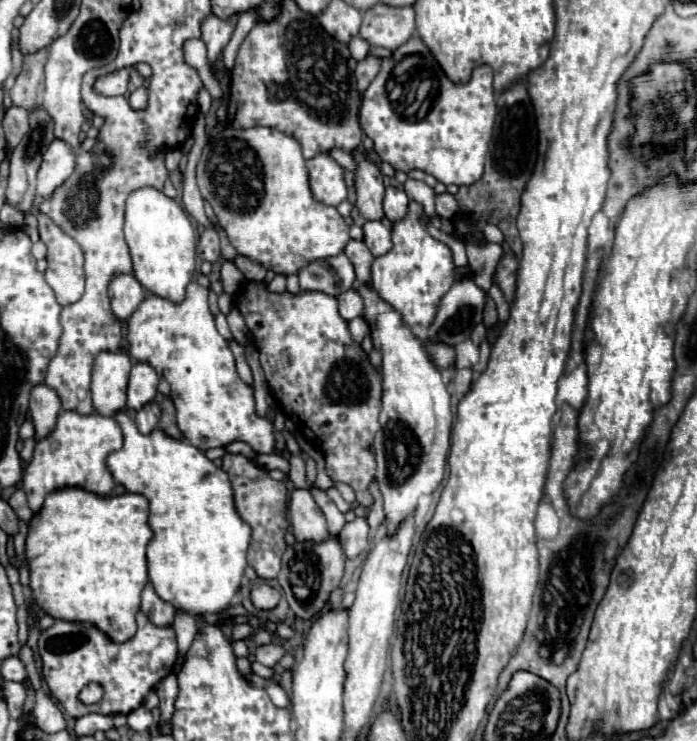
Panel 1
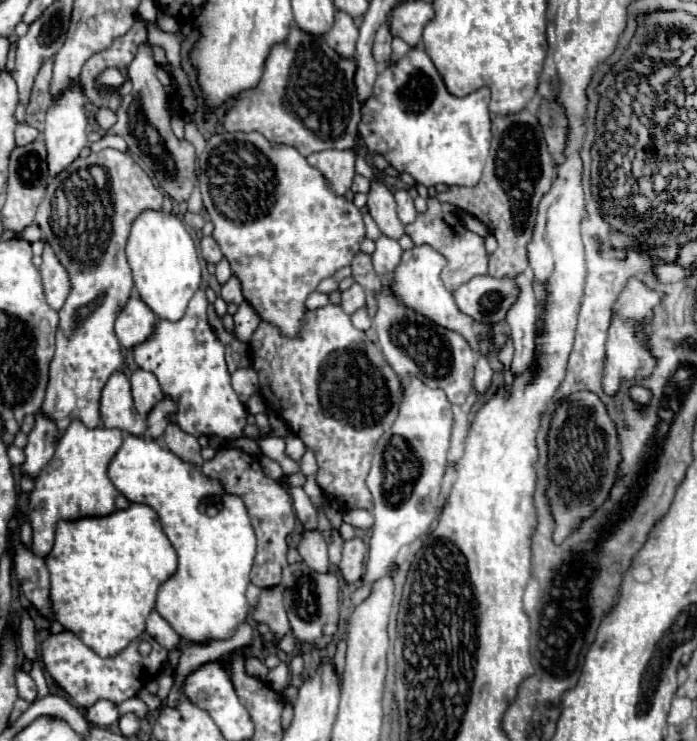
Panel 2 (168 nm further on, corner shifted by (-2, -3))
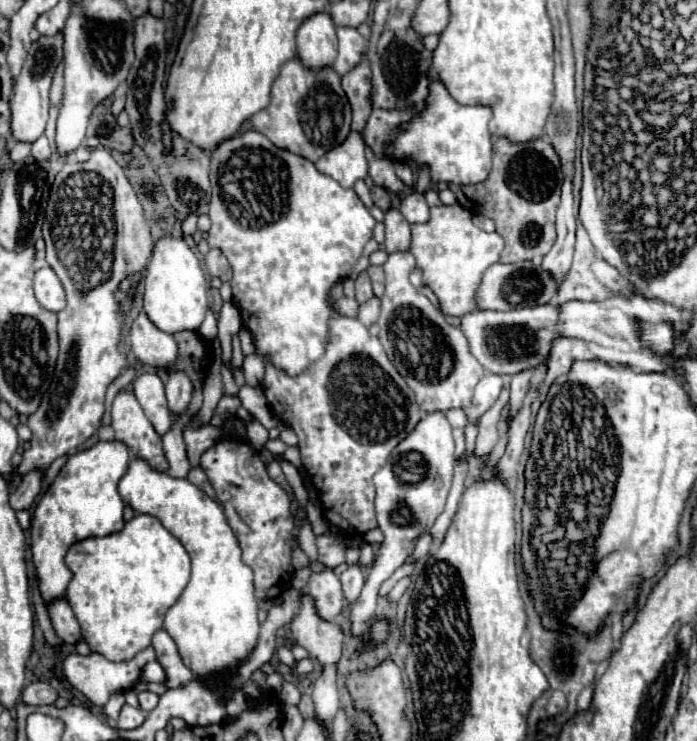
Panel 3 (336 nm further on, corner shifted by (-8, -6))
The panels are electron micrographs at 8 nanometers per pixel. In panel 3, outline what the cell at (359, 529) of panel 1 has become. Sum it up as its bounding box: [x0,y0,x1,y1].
[341,565,363,603]

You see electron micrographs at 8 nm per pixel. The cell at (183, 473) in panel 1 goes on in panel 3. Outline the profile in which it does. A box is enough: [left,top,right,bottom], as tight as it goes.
[119,459,259,705]

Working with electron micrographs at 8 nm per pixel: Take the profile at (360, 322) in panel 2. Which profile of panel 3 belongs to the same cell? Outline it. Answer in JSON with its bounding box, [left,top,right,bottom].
[359,297,379,327]

